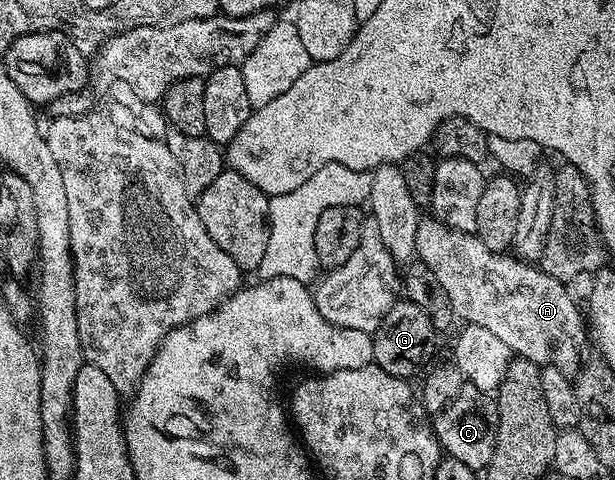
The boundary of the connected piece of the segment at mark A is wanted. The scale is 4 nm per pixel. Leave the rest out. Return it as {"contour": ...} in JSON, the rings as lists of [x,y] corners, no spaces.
{"contour":[[[426,216],[417,227],[415,235],[415,257],[420,264],[431,267],[435,279],[443,291],[447,291],[447,299],[451,303],[454,314],[462,317],[465,325],[487,327],[497,339],[507,343],[510,354],[516,355],[522,361],[530,361],[542,367],[550,365],[566,375],[576,374],[582,364],[581,344],[587,337],[587,323],[583,313],[577,310],[573,297],[568,293],[566,282],[551,279],[536,264],[520,260],[516,256],[504,252],[492,253],[491,250],[477,238],[476,233],[463,233],[451,229],[448,225],[439,224],[436,217]]]}

